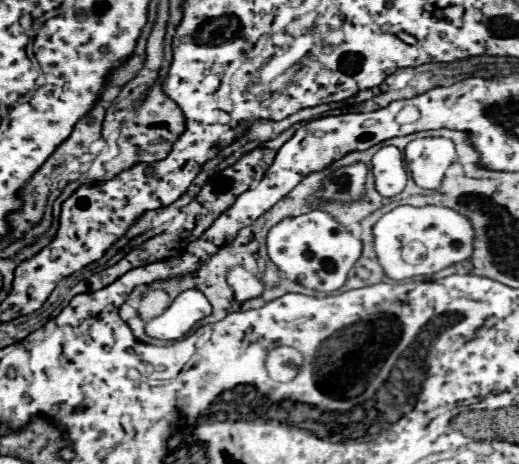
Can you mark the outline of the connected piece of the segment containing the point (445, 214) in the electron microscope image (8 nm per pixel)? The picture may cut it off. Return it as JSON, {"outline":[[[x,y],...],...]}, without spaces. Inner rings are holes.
{"outline":[[[438,205],[396,207],[374,225],[372,235],[374,235],[374,251],[380,261],[380,267],[394,281],[412,279],[416,275],[432,275],[444,267],[460,263],[472,255],[472,241],[474,241],[474,231],[470,221],[460,213]],[[412,241],[420,241],[426,247],[426,257],[418,265],[410,265],[402,259],[402,249]]]}

